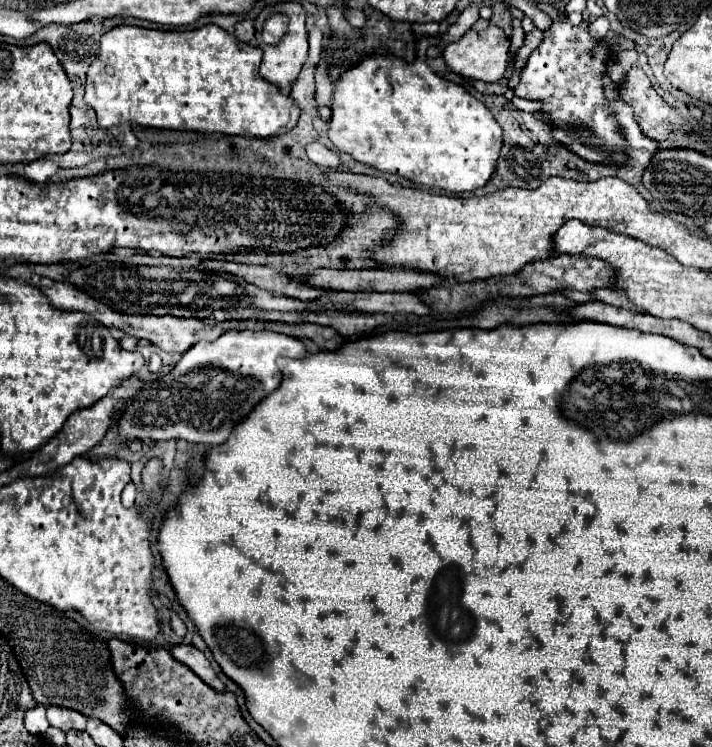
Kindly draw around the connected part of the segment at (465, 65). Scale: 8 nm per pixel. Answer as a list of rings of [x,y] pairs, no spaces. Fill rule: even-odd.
[[[489,25],[485,31],[467,31],[459,41],[449,43],[443,49],[445,63],[459,75],[467,79],[479,79],[485,83],[495,83],[503,77],[507,61],[509,61],[509,39],[499,27]]]

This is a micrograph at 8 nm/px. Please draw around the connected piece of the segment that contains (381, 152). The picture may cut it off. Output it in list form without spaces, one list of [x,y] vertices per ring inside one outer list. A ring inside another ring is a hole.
[[[393,55],[367,57],[355,69],[345,71],[335,83],[331,109],[333,115],[329,121],[329,139],[337,151],[349,153],[361,163],[367,163],[379,171],[397,173],[429,189],[469,193],[485,187],[497,167],[503,147],[503,131],[489,109],[463,85],[435,75],[423,59],[417,59],[411,65],[395,59]]]

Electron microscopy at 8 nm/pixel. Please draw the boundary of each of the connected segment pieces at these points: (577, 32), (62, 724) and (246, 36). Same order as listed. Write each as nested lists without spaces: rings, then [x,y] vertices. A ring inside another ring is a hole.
[[[569,19],[553,21],[553,25],[543,31],[539,47],[529,55],[513,93],[523,99],[541,101],[539,111],[551,125],[553,139],[567,151],[589,163],[621,167],[629,163],[629,149],[621,125],[603,93],[603,75],[611,49],[617,49],[617,39],[611,33],[605,37],[591,35],[589,25],[589,19],[583,19],[579,25],[571,25]]]
[[[47,707],[47,719],[53,727],[61,729],[61,731],[85,731],[85,723],[87,719],[73,711],[73,709],[63,709],[63,707]]]
[[[245,19],[245,21],[237,21],[237,23],[235,23],[235,35],[237,35],[241,41],[249,43],[249,41],[255,37],[253,21],[251,21],[251,19]]]

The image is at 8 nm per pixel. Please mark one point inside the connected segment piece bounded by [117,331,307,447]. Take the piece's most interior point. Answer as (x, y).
(216, 383)

